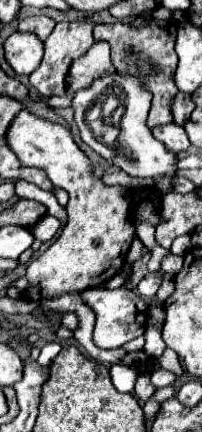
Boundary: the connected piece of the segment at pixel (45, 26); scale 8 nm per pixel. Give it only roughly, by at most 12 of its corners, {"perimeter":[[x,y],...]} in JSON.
{"perimeter":[[48,16],[18,20],[20,32],[34,32],[40,40],[50,36],[54,20]]}

